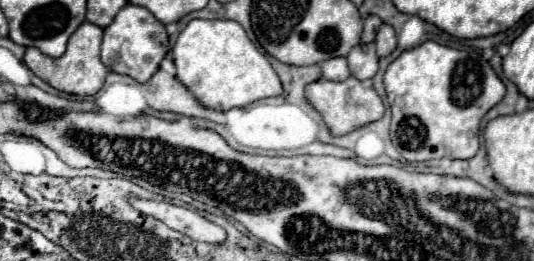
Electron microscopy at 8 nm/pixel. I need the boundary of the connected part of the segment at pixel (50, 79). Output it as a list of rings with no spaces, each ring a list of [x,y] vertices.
[[[84,21],[68,39],[68,47],[62,57],[52,59],[48,55],[42,55],[36,47],[28,47],[24,53],[24,63],[36,77],[40,77],[42,81],[46,81],[48,85],[52,85],[62,93],[94,95],[104,85],[104,77],[108,73],[108,69],[100,61],[100,43],[102,43],[102,29],[98,25]]]

